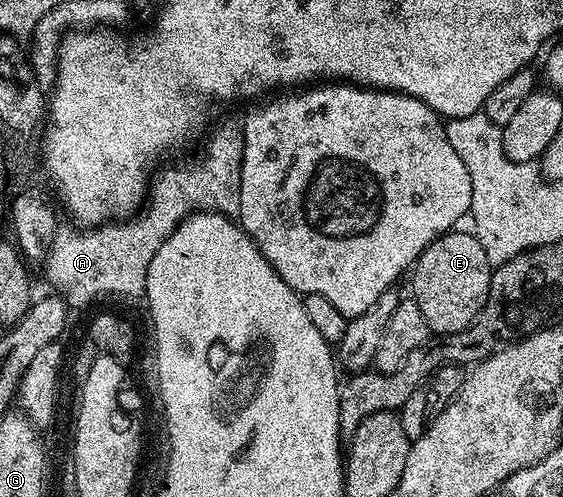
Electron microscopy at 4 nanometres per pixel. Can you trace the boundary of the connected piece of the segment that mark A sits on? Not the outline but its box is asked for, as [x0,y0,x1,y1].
[45,122,245,307]

